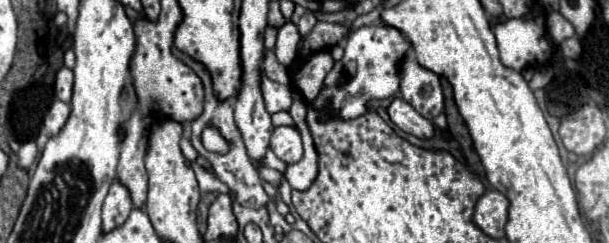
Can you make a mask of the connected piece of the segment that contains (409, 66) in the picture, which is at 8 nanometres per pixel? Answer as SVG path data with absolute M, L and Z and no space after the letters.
M413 55L401 63L401 97L427 119L435 119L443 111L439 77L423 69Z

